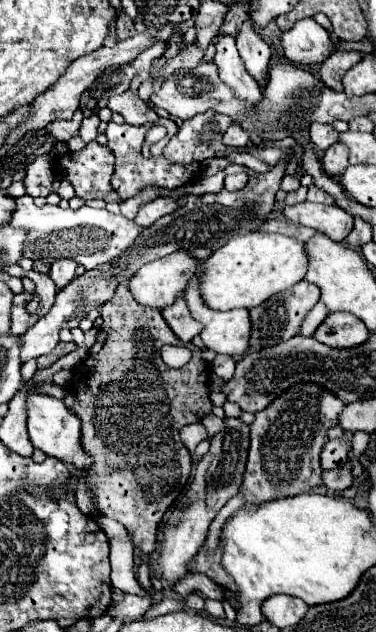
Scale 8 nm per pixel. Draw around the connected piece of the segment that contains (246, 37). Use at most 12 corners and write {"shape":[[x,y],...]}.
{"shape":[[244,20],[236,44],[248,72],[264,88],[270,46]]}

